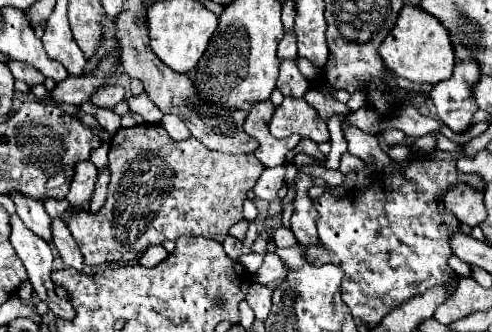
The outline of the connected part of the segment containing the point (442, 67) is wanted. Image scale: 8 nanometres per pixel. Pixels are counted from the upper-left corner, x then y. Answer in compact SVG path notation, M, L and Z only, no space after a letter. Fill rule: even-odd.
M405 5L401 9L395 27L379 45L379 57L387 69L413 83L437 85L439 81L449 79L455 67L455 55L447 31L435 21L435 17L427 17L427 13L415 5Z

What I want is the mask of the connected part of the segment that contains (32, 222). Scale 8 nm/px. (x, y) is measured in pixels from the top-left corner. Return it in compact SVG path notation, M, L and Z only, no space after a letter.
M11 195L11 199L17 207L17 215L27 225L27 229L31 229L43 241L51 243L53 241L51 217L47 215L43 203L41 201L31 201L31 197L23 197L23 195Z

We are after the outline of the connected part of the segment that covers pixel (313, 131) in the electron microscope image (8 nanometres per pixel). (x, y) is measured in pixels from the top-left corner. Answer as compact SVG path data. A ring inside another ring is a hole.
M295 97L283 99L283 103L275 109L271 117L269 129L273 137L287 137L297 133L301 137L309 137L315 143L329 141L327 123L305 99Z

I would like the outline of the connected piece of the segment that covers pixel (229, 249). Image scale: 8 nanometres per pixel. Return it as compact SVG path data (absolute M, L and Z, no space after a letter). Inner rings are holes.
M227 236L223 242L223 248L227 256L233 260L237 260L241 255L241 250L244 247L242 241L235 239L234 237Z

